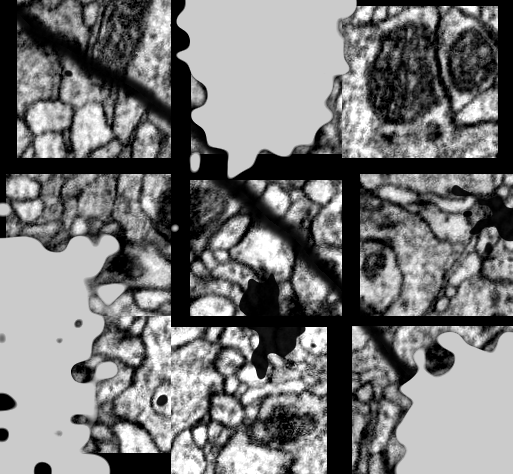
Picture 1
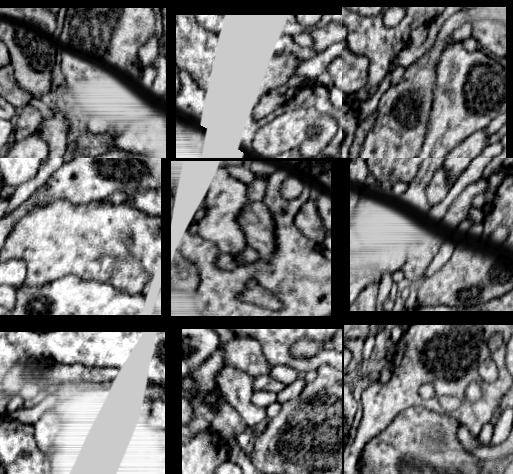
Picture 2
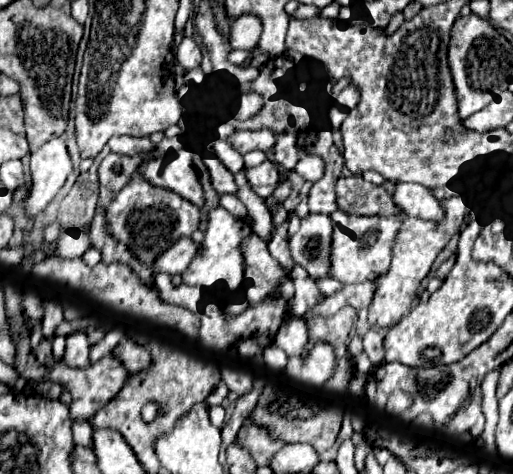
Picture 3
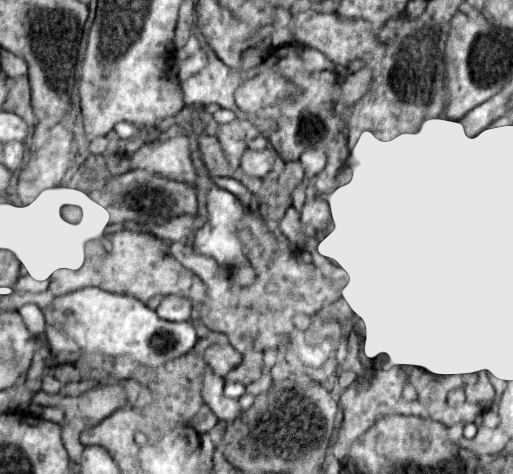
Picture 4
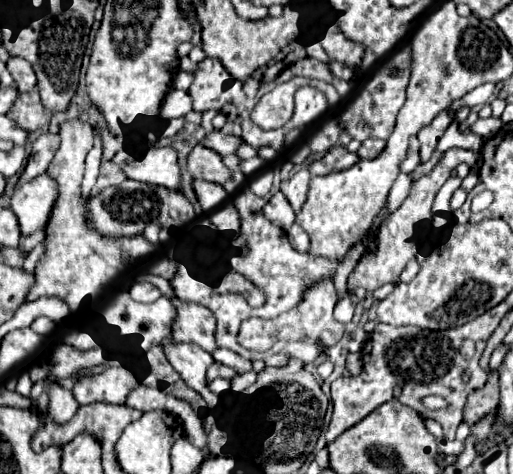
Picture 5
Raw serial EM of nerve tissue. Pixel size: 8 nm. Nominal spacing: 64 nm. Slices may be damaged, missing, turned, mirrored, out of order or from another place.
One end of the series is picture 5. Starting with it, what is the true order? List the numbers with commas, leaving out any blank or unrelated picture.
5, 2, 4, 3, 1

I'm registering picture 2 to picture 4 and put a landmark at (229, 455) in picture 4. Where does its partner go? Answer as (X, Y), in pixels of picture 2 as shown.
(258, 462)

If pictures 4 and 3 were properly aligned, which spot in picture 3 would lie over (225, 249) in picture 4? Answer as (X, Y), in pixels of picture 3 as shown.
(216, 273)

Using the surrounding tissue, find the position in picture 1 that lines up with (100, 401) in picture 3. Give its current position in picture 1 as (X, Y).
(112, 394)

